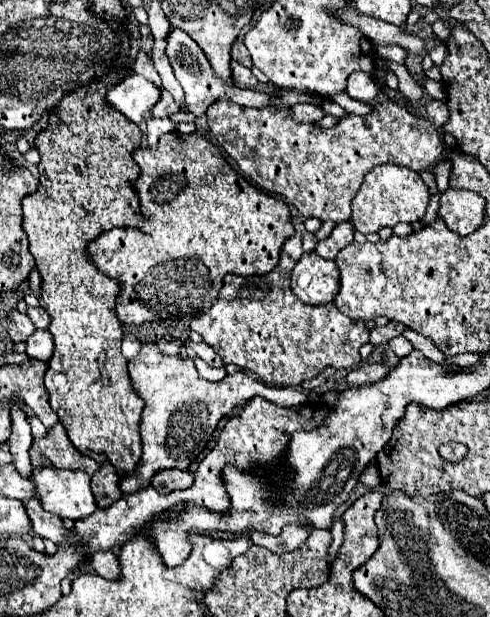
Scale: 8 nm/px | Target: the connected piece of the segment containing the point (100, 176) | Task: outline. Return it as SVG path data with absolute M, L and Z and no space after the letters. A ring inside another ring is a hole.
M110 69L108 75L100 77L98 81L92 81L90 85L84 85L84 87L78 87L76 91L68 93L62 97L60 105L54 109L54 113L50 113L50 121L48 121L48 127L38 133L36 137L36 149L40 153L40 163L38 163L38 169L40 169L40 187L36 189L36 193L24 197L22 201L22 209L24 209L24 231L30 239L30 253L32 257L36 259L36 269L40 271L42 275L42 295L40 295L40 305L44 307L44 311L50 315L50 333L54 335L54 353L48 361L48 371L44 375L44 383L46 383L46 389L48 389L48 395L50 395L50 405L52 409L58 413L60 421L64 423L66 431L68 431L68 437L72 441L72 445L80 451L80 453L86 453L86 455L92 455L92 457L104 457L106 461L110 461L118 475L130 475L134 471L134 467L138 465L140 461L140 455L142 455L142 441L140 441L140 415L142 415L142 409L144 409L144 401L140 399L140 395L134 391L132 383L130 383L130 375L128 375L128 361L124 359L124 355L120 353L120 343L122 343L122 337L124 337L124 331L122 331L122 323L120 319L116 319L116 297L118 297L118 291L120 291L120 283L116 279L110 279L106 275L100 275L100 271L94 267L90 255L86 253L88 245L104 231L110 231L114 227L140 227L144 223L144 217L140 215L140 201L138 201L138 195L136 195L136 189L134 189L134 183L140 175L140 169L136 165L136 161L132 159L132 151L136 147L140 147L142 143L142 131L138 125L134 125L132 121L128 121L124 115L120 115L118 111L114 111L108 103L106 103L106 93L108 89L112 89L120 79L124 77L124 71L122 69Z

